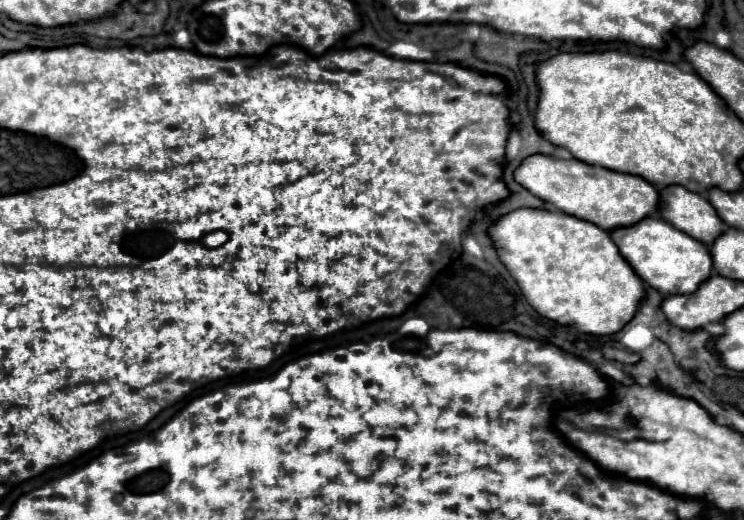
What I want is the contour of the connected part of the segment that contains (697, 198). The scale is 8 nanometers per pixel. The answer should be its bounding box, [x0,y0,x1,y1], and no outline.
[660,186,724,246]

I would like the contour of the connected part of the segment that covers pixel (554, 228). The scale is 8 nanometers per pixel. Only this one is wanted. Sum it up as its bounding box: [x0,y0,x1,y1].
[490,208,646,336]

